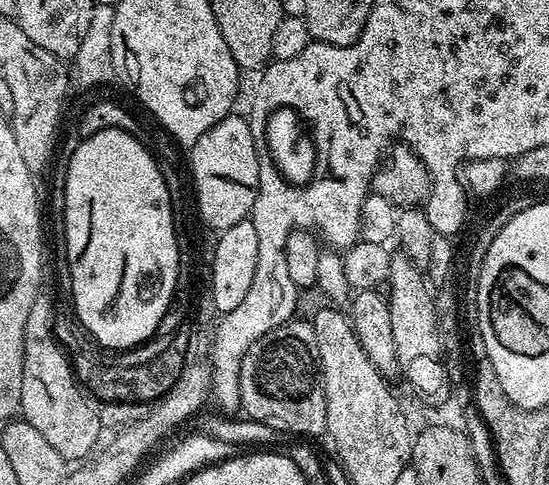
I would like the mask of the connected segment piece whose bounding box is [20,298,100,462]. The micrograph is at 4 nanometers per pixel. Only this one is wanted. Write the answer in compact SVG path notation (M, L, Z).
M38 298L34 306L30 306L30 318L26 318L24 327L24 369L22 370L22 402L20 403L20 412L23 419L30 426L50 442L58 454L67 462L80 462L93 451L96 439L99 436L100 417L96 413L93 401L88 401L80 393L81 385L78 383L73 371L72 365L68 363L65 355L65 349L61 341L52 333L52 304L45 298Z

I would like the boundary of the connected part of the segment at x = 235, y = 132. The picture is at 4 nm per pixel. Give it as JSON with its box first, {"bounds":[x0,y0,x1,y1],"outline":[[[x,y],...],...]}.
{"bounds":[190,115,262,230],"outline":[[[236,115],[224,116],[217,124],[210,126],[210,130],[206,130],[206,134],[202,134],[202,138],[198,138],[190,148],[194,204],[199,219],[215,230],[223,230],[249,219],[258,190],[258,162],[262,156],[256,153],[257,137],[251,123],[245,117],[243,120]]]}

